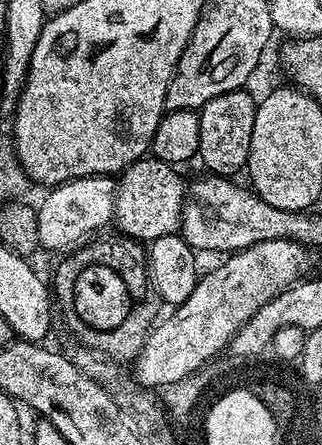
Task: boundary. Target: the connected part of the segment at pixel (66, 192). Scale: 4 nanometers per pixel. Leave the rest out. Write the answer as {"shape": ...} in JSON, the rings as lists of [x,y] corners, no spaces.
{"shape":[[[111,176],[74,179],[53,185],[45,193],[48,194],[45,195],[44,202],[38,205],[38,239],[40,249],[44,251],[67,250],[83,242],[89,235],[100,231],[95,229],[102,228],[107,221],[109,224],[116,212],[116,181]]]}

